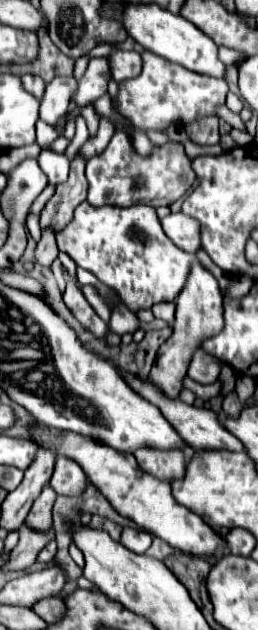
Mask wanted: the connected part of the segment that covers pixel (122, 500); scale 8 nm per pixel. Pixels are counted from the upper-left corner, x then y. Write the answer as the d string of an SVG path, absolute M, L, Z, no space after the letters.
M40 423L30 427L30 435L40 447L46 447L46 451L54 451L54 455L64 455L74 459L84 469L88 481L110 501L112 507L116 507L116 511L122 517L132 519L138 527L164 539L170 547L194 555L226 553L226 547L218 537L218 533L212 527L208 527L202 521L202 517L198 517L196 513L174 501L170 483L162 483L160 479L154 479L152 475L140 471L134 455L114 451L112 447L106 447L96 439L86 439L84 435L74 435L72 431L56 431Z

